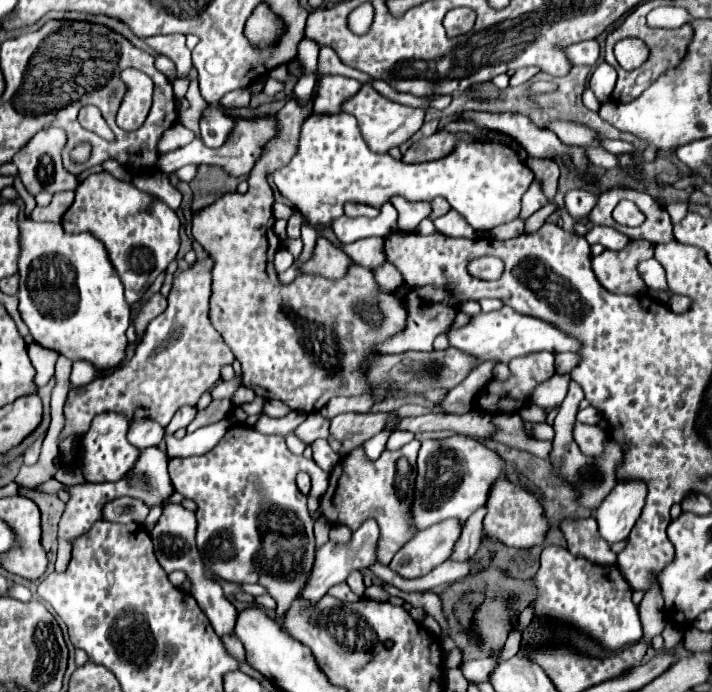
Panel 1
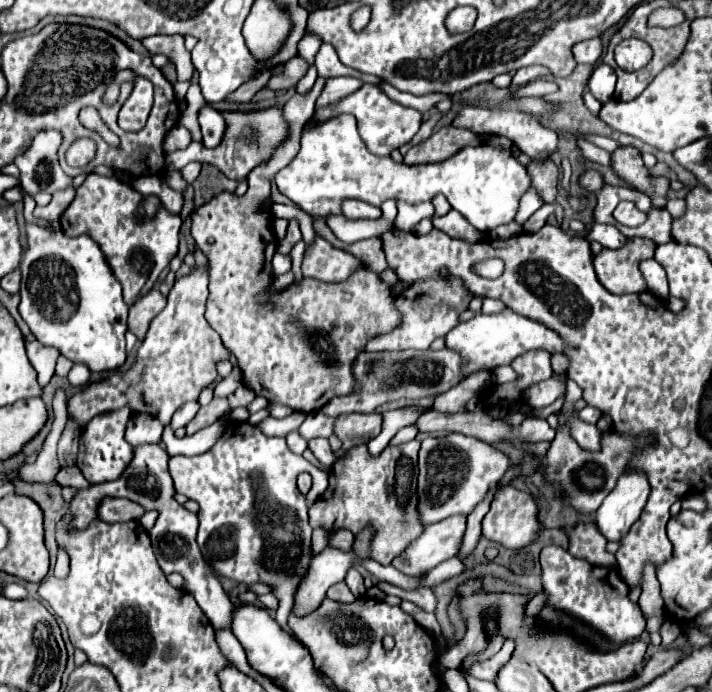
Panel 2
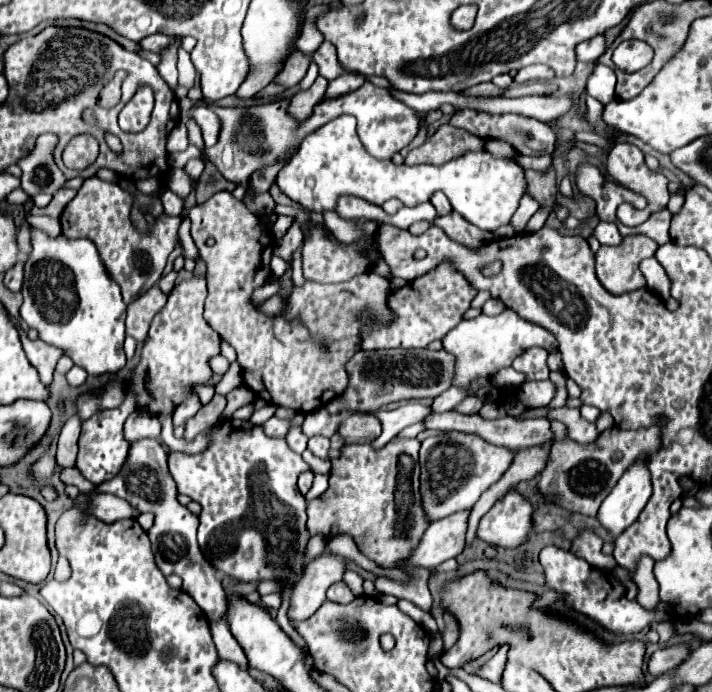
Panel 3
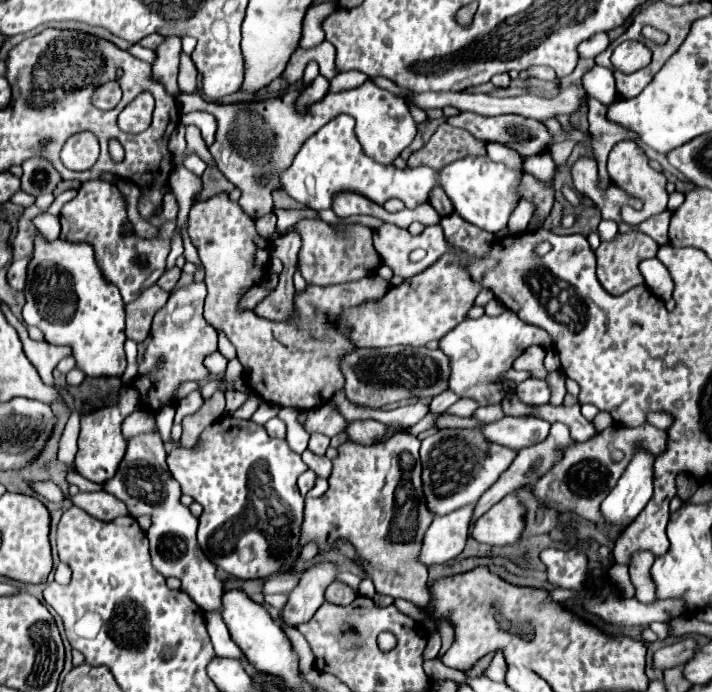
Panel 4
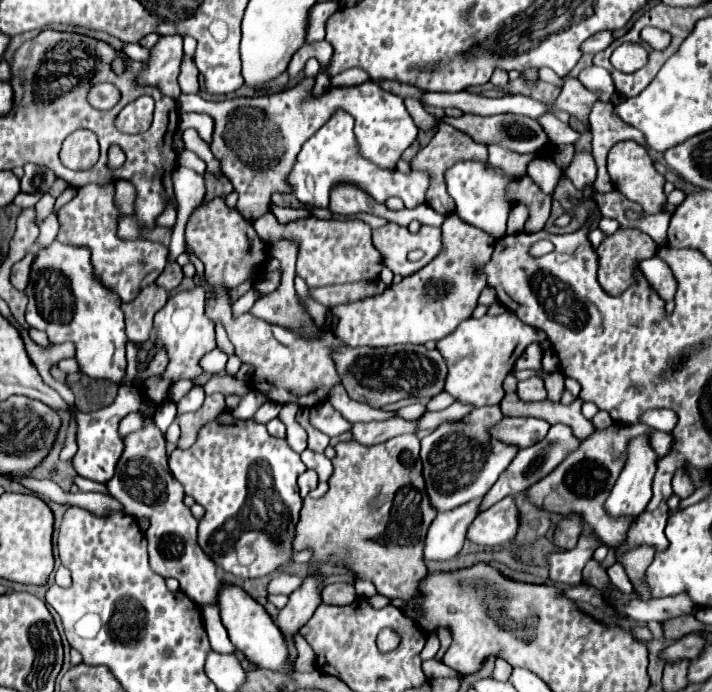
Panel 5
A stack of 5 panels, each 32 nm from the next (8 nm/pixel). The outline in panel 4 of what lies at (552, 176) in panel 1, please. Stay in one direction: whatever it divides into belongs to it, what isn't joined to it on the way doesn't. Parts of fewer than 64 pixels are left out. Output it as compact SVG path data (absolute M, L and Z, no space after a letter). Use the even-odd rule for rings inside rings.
M524 174L520 188L518 188L518 196L522 200L528 200L534 204L534 214L532 214L530 224L528 224L528 230L538 230L550 214L550 208L554 202L554 188L546 188L534 176Z

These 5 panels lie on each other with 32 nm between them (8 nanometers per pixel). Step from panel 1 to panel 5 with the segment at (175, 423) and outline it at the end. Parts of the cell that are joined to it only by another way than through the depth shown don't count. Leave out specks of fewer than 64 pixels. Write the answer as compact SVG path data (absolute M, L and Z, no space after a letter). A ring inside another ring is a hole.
M194 384L194 388L178 402L178 412L194 412L194 410L198 410L202 406L204 398L206 396L204 396L202 384Z

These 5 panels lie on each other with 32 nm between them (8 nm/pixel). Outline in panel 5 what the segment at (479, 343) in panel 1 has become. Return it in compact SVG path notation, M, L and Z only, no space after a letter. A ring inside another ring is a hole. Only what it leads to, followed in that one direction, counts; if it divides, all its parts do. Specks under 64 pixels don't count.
M502 312L500 316L484 316L484 318L468 318L464 324L456 328L450 336L436 342L436 350L444 356L448 364L448 376L444 390L452 394L458 402L470 404L474 408L500 404L504 398L502 382L512 372L514 362L526 350L528 344L546 340L544 332L524 324L514 312Z

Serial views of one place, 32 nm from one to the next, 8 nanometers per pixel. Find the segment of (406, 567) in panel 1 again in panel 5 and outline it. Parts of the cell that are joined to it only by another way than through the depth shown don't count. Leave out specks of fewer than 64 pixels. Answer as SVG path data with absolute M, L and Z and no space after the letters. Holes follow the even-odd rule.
M476 498L454 510L438 512L426 534L426 560L450 560L460 554L462 544L466 542L466 528L478 516L480 502L482 498Z

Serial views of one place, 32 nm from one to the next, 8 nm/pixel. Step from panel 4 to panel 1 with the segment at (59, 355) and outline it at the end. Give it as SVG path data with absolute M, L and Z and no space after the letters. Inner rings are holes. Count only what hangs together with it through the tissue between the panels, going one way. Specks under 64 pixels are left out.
M28 344L28 355L36 371L34 382L38 386L44 386L54 376L55 364L59 354L54 350L46 350L38 344Z

